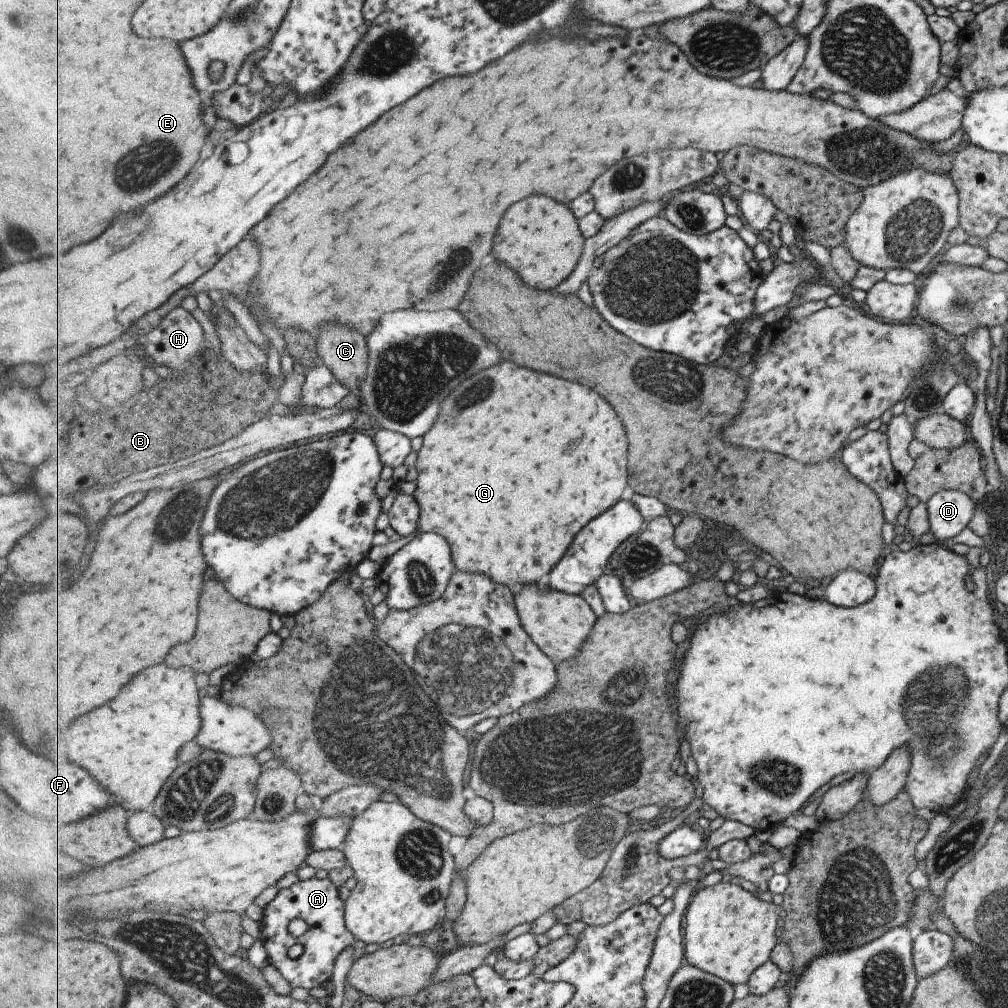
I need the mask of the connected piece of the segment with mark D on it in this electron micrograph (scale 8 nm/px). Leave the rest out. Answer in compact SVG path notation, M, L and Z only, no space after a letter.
M939 490L926 502L928 531L938 541L955 537L973 516L975 503L959 490Z

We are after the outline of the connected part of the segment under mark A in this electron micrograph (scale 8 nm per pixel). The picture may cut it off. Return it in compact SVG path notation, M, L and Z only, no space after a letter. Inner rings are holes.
M311 877L299 880L290 887L279 889L275 898L263 909L262 918L260 922L262 927L258 927L255 932L262 941L269 963L293 988L300 986L309 990L329 982L337 958L349 946L359 946L346 925L346 901L341 900L338 885L329 878ZM299 918L306 922L308 929L301 936L295 936L289 932L289 926L293 920ZM295 944L300 944L304 949L304 953L297 959L289 956L289 950Z

